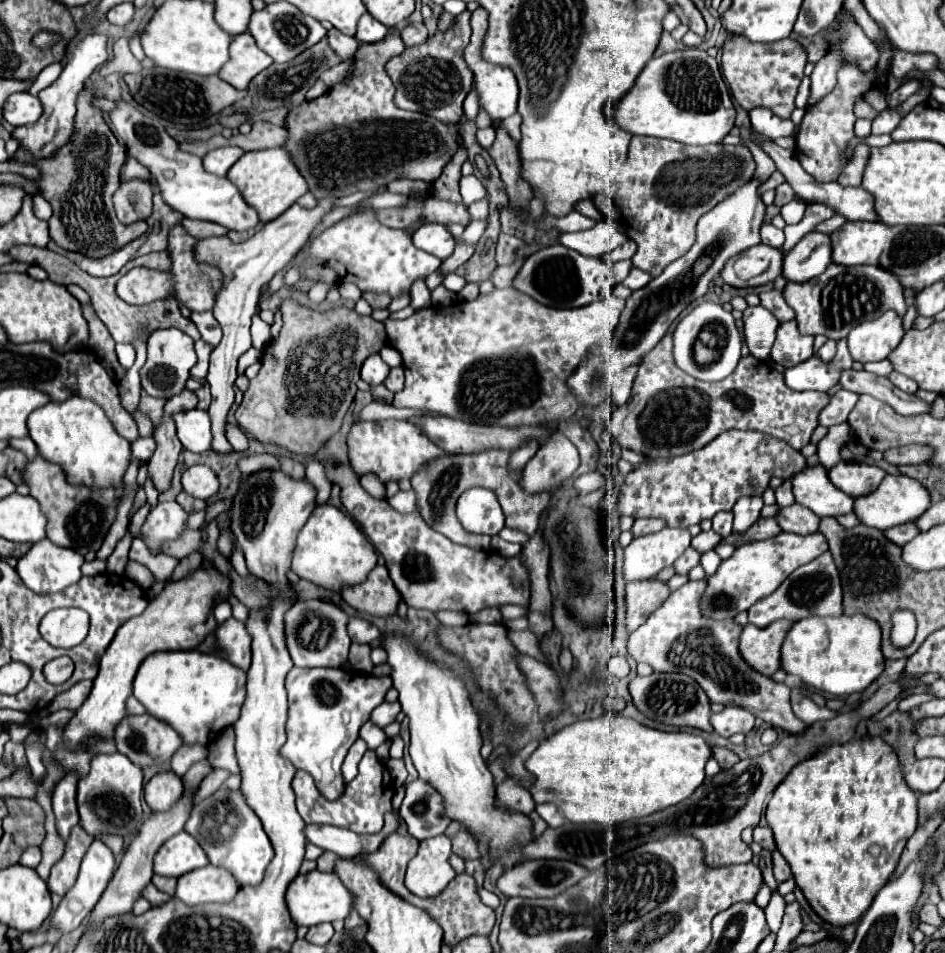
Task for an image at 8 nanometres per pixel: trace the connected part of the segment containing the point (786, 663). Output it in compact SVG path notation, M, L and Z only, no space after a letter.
M863 616L805 618L795 622L783 640L781 668L791 676L799 676L807 688L827 694L849 696L863 692L885 666L879 640L879 624Z

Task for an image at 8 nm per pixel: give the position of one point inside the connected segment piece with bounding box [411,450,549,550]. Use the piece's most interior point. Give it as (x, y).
(437, 486)

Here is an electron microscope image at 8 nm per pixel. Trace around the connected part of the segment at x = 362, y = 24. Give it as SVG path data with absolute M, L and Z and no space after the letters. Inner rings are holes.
M365 12L365 14L359 18L357 32L355 32L355 38L357 38L357 40L361 40L361 42L365 42L365 44L373 44L373 42L379 42L385 34L387 34L387 28L385 28L381 22L375 22L369 12Z

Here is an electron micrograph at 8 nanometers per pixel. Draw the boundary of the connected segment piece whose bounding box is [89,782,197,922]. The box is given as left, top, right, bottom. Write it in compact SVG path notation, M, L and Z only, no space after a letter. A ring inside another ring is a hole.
M187 782L185 784L185 792L181 794L181 798L167 810L167 812L153 812L145 822L143 826L139 828L139 834L131 840L129 848L125 850L119 866L117 866L117 872L113 874L107 890L103 892L101 900L97 902L93 914L89 916L89 922L99 922L107 916L119 916L119 914L125 914L125 912L131 912L133 908L133 902L141 896L141 890L147 886L147 882L151 882L151 876L153 876L153 856L157 852L157 848L169 840L171 836L175 836L177 832L183 830L187 818L189 818L189 812L191 812L191 806L193 806L193 798L197 794L197 788L189 788Z

